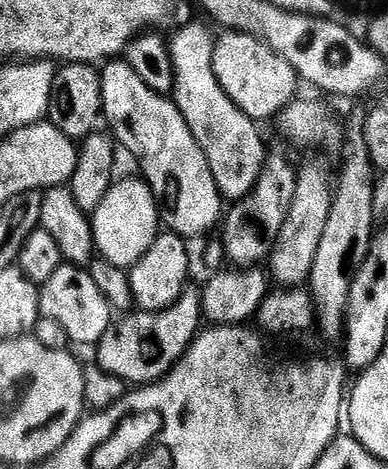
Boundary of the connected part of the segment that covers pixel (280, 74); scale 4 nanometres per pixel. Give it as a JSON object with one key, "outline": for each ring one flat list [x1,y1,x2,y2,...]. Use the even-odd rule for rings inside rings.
{"outline":[[236,31,220,34,215,40,213,69,221,89,233,100,250,119,274,120,296,98,295,90,301,87,301,80,295,70,274,55,259,39,242,35]]}

